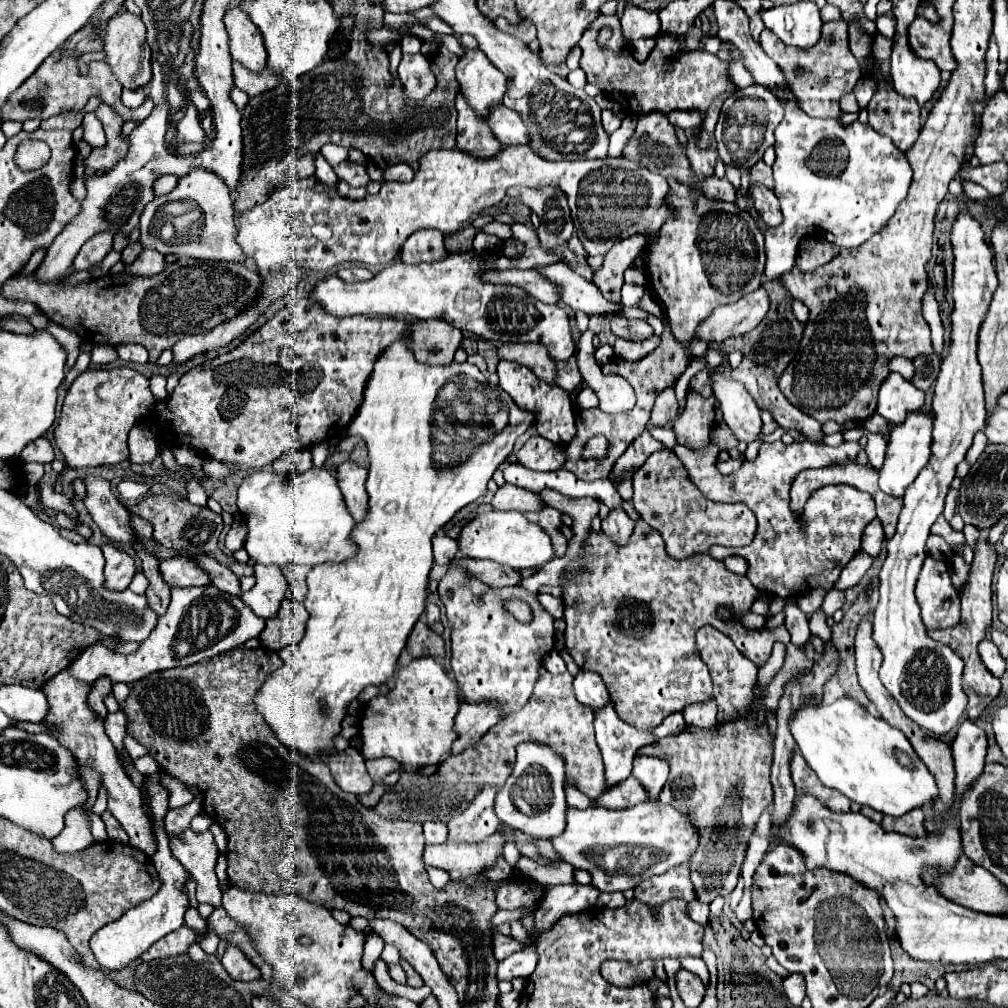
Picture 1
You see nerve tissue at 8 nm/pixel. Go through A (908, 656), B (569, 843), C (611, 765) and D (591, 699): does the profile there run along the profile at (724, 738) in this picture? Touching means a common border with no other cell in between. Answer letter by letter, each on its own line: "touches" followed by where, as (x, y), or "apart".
A: apart
B: touches (691, 819)
C: touches (659, 738)
D: apart

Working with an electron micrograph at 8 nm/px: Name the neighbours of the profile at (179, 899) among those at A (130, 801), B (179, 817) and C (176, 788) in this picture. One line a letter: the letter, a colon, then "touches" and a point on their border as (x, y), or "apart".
A: touches (156, 845)
B: touches (163, 825)
C: touches (164, 790)

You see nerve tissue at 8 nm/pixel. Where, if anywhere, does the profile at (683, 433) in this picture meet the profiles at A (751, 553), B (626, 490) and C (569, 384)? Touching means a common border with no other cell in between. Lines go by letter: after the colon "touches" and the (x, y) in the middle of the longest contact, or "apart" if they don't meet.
A: touches (701, 448)
B: apart
C: apart

